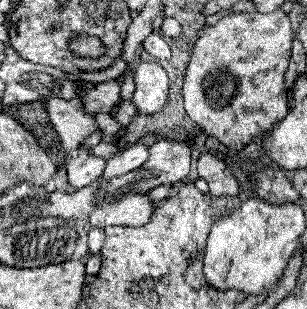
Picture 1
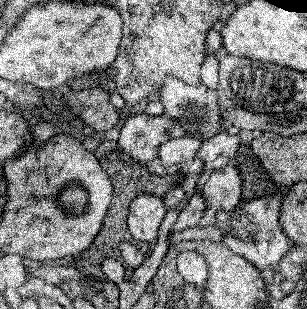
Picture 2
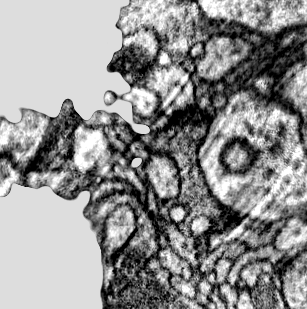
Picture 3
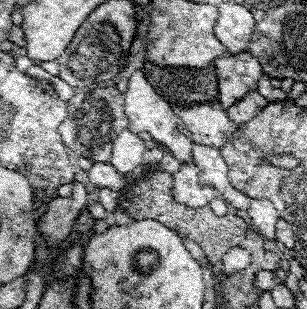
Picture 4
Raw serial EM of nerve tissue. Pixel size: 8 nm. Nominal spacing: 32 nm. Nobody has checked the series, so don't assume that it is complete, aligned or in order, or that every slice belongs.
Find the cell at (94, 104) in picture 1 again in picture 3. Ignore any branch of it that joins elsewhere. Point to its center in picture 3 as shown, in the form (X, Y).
(124, 170)

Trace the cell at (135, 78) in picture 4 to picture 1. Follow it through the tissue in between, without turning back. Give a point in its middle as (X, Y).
(82, 170)

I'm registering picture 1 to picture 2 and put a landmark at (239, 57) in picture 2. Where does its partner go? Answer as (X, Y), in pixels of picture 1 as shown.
(68, 261)

